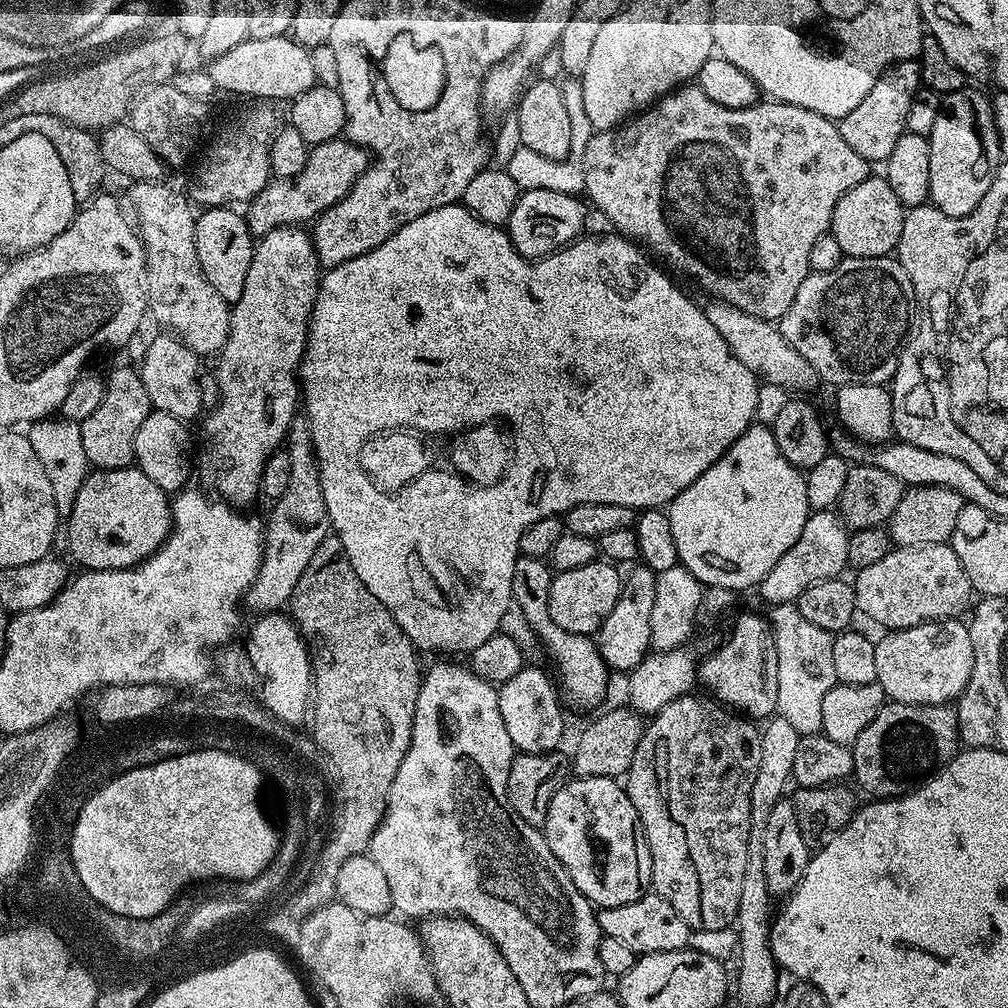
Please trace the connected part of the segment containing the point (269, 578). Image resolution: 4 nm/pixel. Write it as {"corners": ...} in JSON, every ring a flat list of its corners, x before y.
{"corners":[[307,419,293,420,286,450,290,454,290,486,286,486,286,494,275,497,273,504,276,505,268,520,266,516,260,572,246,593,246,605,255,614,281,611,291,601,294,586,298,586,298,578,302,578,306,566,310,566,314,550,318,550,330,535,326,498,322,498,320,462,316,459,316,447,312,444,312,430]]}

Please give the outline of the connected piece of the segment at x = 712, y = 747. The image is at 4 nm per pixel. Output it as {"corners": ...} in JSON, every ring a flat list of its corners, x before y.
{"corners":[[696,695,679,696,677,700,670,702,647,721,638,742,638,750,634,750,634,762,630,762,626,773,626,791,630,802,634,802,634,810,638,810,644,827,644,837,650,850,651,891,655,895,666,898,666,902,670,902,670,906,678,910,678,918,682,918,682,922,686,922,692,932,701,932,702,930,732,928,736,918,738,898,742,898,742,878,746,878,746,854,750,842,751,826,751,790,754,787,755,775,758,774,762,746,760,745,761,729,755,728,757,725,751,719,729,710,707,695]]}

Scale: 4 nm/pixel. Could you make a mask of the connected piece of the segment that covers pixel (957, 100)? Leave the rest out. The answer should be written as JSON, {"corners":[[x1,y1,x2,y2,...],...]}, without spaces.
{"corners":[[965,86,943,97,938,122,934,122,934,130,927,136,930,146,930,203,947,216,968,216,973,212,978,202,986,198,986,190,990,190,996,170,1002,163,993,101,990,96,988,100,986,93,972,87,976,86]]}

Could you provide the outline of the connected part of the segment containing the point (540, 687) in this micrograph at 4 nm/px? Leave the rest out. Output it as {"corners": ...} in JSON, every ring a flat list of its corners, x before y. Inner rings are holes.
{"corners":[[525,666,514,674,514,678,499,685,498,710,502,714,502,722,506,722,506,734,510,734,510,742,517,753,554,752,561,747,564,712,560,709,557,685,549,676,540,668]]}

